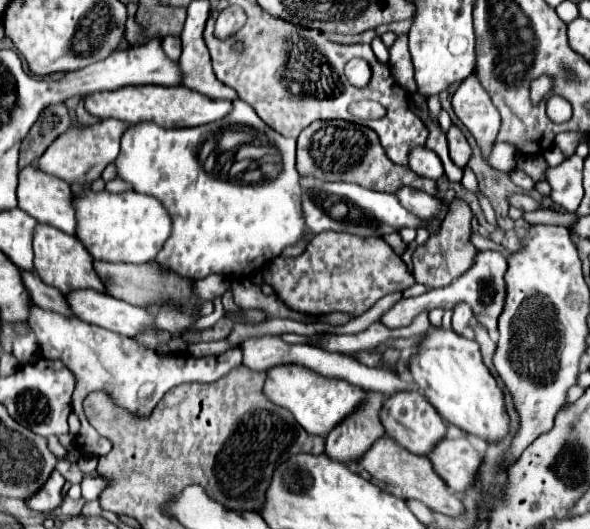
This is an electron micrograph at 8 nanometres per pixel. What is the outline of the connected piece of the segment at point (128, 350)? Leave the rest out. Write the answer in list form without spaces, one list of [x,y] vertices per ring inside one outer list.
[[[35,303],[29,305],[31,313],[27,323],[35,329],[39,337],[39,347],[43,357],[61,359],[77,377],[77,387],[73,393],[73,411],[81,419],[81,431],[77,435],[77,447],[83,455],[105,455],[111,451],[111,441],[101,437],[91,423],[85,419],[84,399],[91,391],[107,391],[115,405],[127,409],[127,413],[135,413],[135,417],[149,417],[161,397],[181,385],[181,383],[213,383],[227,375],[233,367],[241,365],[241,349],[229,349],[221,355],[213,357],[195,357],[191,353],[175,353],[175,355],[159,355],[151,349],[137,345],[131,337],[121,337],[119,333],[111,333],[107,329],[99,329],[95,325],[83,323],[77,317],[63,317],[61,313],[51,313],[47,309],[39,309]]]

